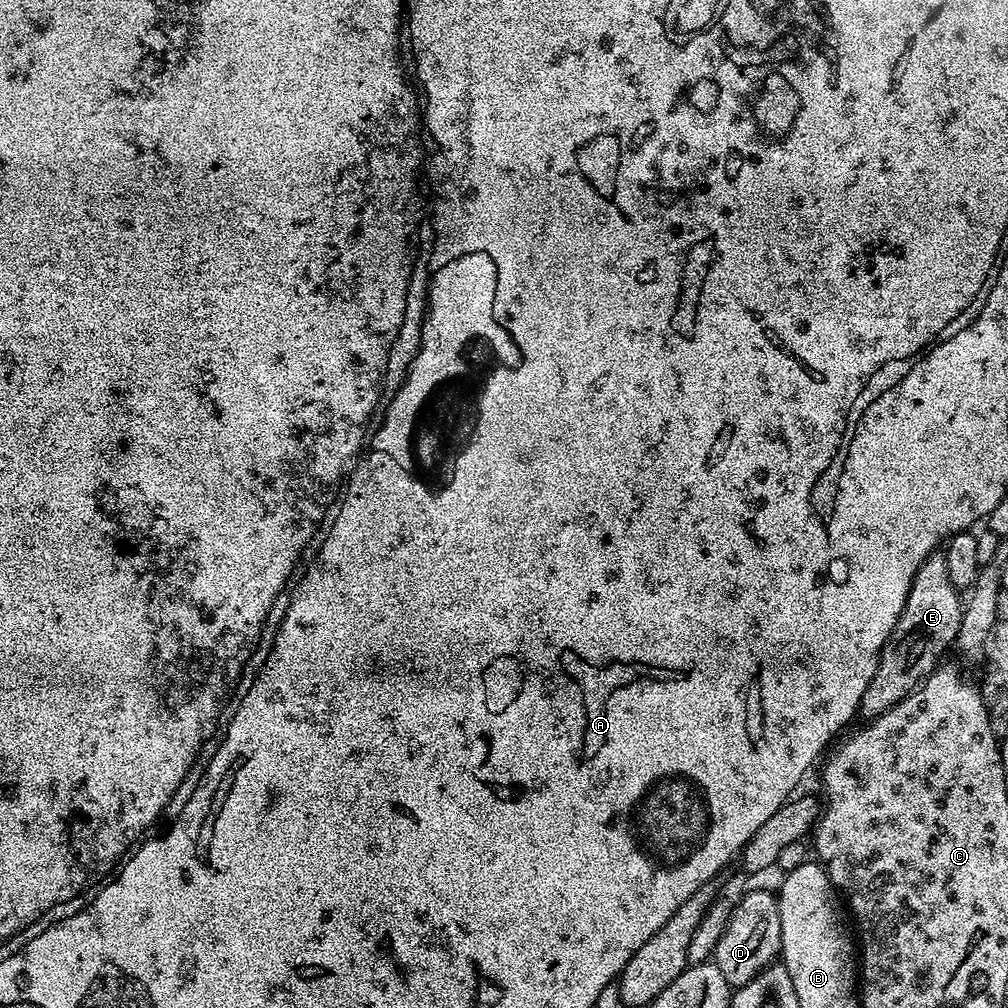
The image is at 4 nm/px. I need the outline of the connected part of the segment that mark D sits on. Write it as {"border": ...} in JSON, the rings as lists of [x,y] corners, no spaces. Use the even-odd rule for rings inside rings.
{"border":[[[770,892],[743,893],[744,897],[735,901],[730,926],[722,934],[716,947],[714,962],[722,970],[722,978],[733,988],[738,989],[750,978],[754,978],[780,956],[782,922],[780,921],[780,901]]]}

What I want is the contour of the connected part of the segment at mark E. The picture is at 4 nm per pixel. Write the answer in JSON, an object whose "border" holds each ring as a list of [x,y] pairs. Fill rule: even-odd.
{"border":[[[943,555],[928,556],[918,574],[914,574],[896,629],[880,652],[878,670],[874,670],[874,678],[870,678],[866,694],[862,694],[859,715],[864,716],[865,721],[873,720],[919,688],[920,683],[945,659],[944,651],[955,645],[963,617],[962,596],[950,582],[950,570],[946,570]]]}

